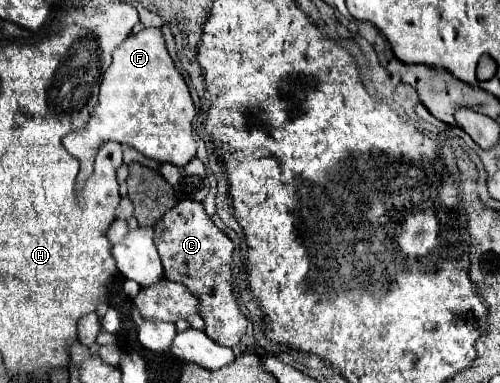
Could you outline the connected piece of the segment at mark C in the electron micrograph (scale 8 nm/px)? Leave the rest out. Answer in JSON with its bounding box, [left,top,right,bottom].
[156,201,246,347]

